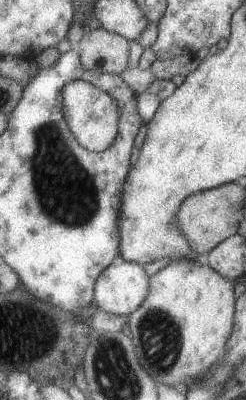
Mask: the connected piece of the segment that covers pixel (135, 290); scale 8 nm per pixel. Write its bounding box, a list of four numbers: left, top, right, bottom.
[94,260,150,317]

